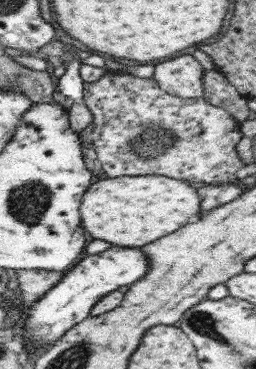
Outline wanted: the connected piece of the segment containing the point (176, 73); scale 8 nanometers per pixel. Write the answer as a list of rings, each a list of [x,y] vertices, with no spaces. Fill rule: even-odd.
[[[191,55],[155,65],[153,78],[165,92],[173,96],[197,99],[205,95],[205,69]]]

